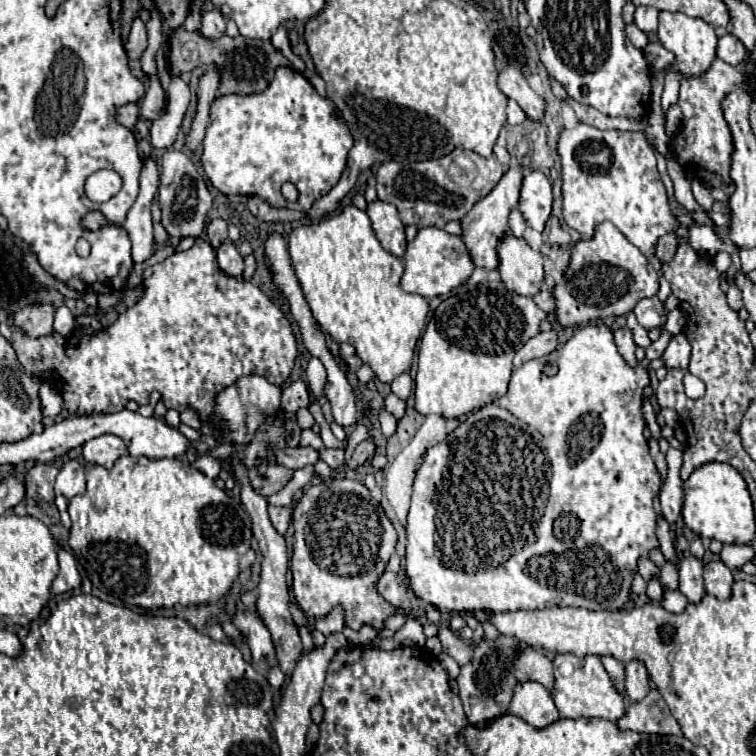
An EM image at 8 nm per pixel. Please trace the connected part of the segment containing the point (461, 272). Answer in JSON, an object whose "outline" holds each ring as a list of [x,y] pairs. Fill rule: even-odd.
{"outline":[[[436,227],[420,229],[416,239],[408,241],[404,261],[406,267],[402,275],[402,289],[408,293],[418,293],[426,299],[448,295],[452,289],[466,283],[472,271],[476,269],[474,261],[470,261],[470,251],[466,249],[462,235],[450,235],[444,229],[436,229]]]}

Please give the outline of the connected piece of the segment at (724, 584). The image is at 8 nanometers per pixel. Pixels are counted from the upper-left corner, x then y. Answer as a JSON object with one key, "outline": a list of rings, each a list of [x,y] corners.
{"outline":[[[720,559],[704,565],[704,589],[706,589],[706,593],[710,593],[718,599],[726,599],[726,597],[730,597],[732,583],[734,583],[732,571]]]}

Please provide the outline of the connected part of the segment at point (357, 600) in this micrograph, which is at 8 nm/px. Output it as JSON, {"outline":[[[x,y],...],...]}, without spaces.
{"outline":[[[348,477],[312,485],[296,505],[292,525],[296,529],[290,565],[294,575],[292,593],[308,619],[328,617],[338,605],[344,611],[346,627],[360,631],[364,625],[370,625],[382,631],[396,607],[376,591],[376,581],[396,551],[398,533],[380,503],[370,497],[366,485]]]}

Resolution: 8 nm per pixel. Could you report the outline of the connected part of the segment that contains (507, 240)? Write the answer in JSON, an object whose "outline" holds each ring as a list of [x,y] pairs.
{"outline":[[[506,235],[498,249],[500,275],[508,291],[534,297],[544,283],[544,257],[530,249],[524,239]]]}

